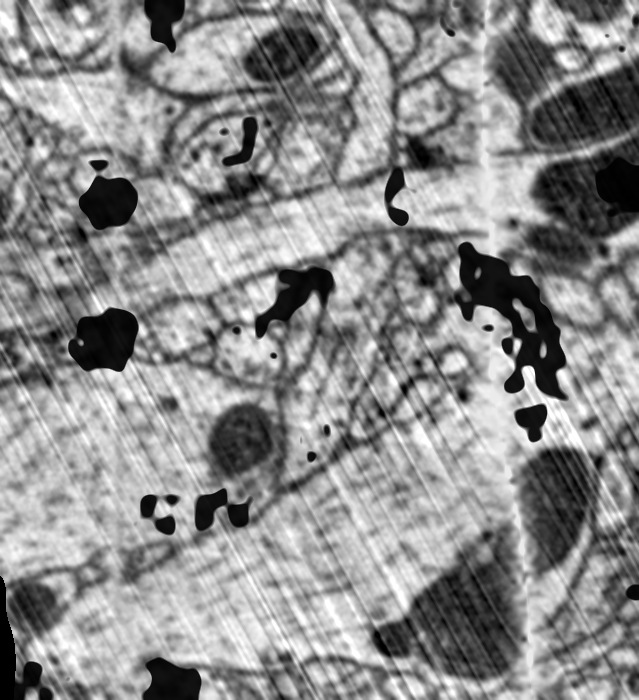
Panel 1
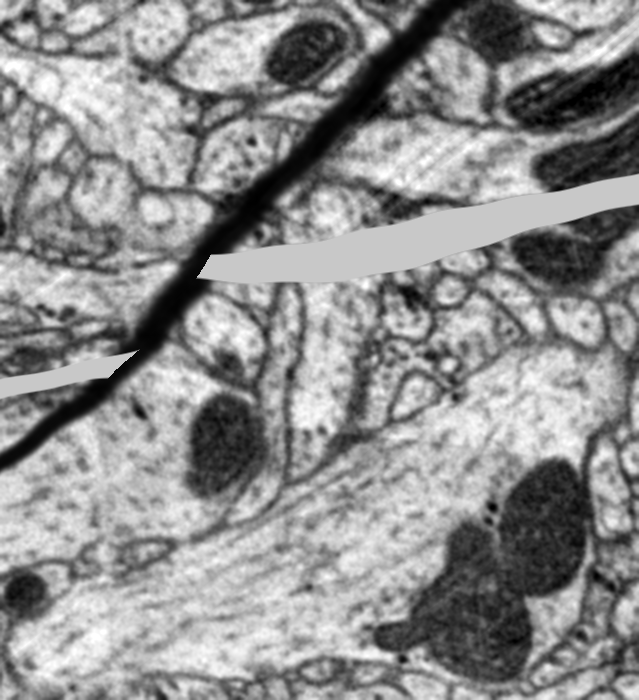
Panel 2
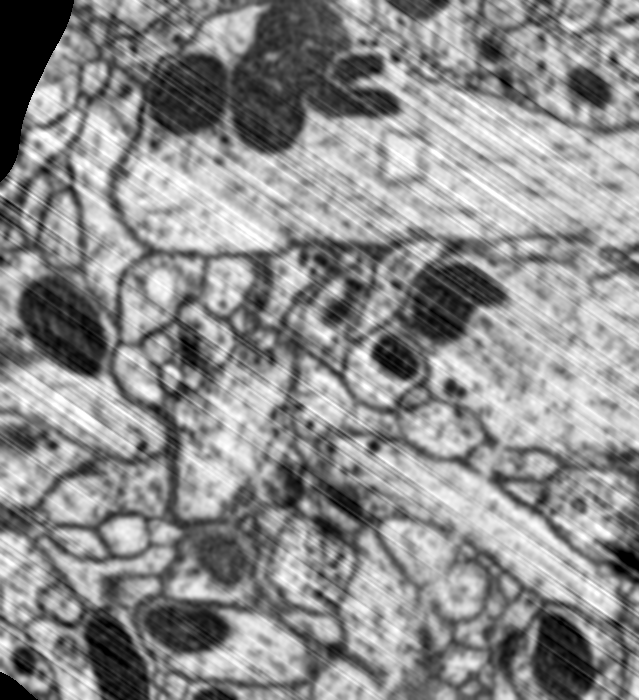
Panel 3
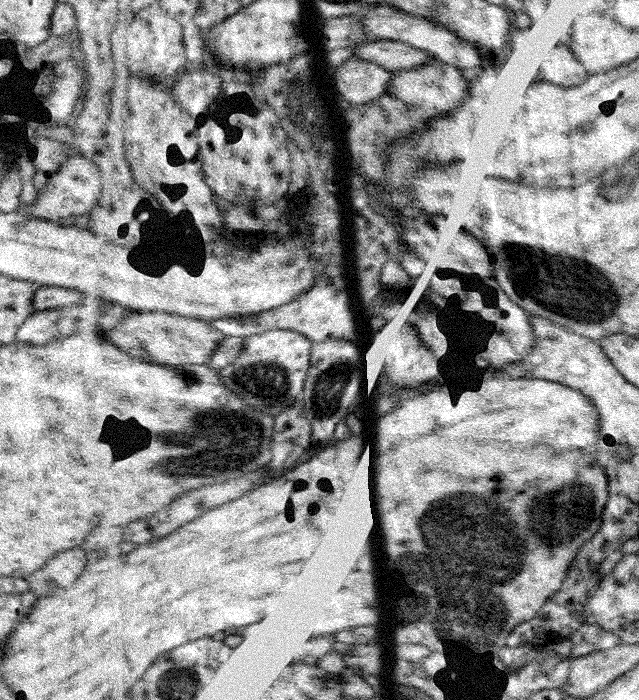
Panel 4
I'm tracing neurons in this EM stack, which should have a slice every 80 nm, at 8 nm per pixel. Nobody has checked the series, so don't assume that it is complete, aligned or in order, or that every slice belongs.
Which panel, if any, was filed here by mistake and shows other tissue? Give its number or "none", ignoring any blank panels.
none

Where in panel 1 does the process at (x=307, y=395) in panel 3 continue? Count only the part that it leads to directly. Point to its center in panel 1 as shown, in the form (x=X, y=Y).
(x=268, y=300)

